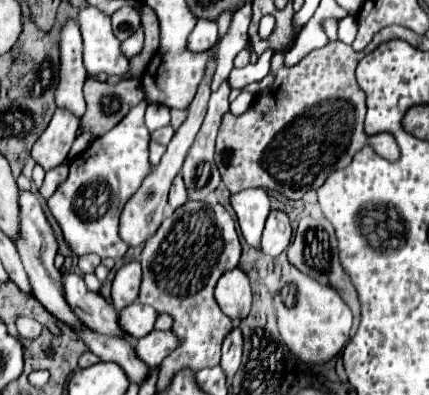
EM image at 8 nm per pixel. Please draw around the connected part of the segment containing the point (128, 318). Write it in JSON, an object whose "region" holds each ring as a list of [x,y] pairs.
{"region":[[[131,303],[119,311],[119,327],[127,337],[133,337],[133,339],[139,339],[151,333],[155,319],[157,319],[157,313],[149,305]]]}

